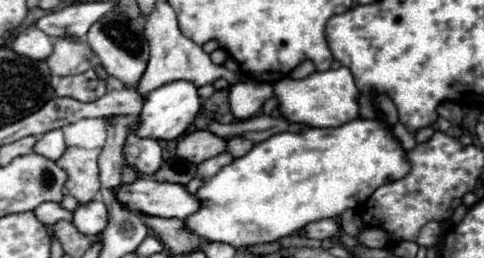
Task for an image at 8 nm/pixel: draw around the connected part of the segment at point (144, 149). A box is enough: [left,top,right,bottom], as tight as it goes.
[124,123,162,175]

